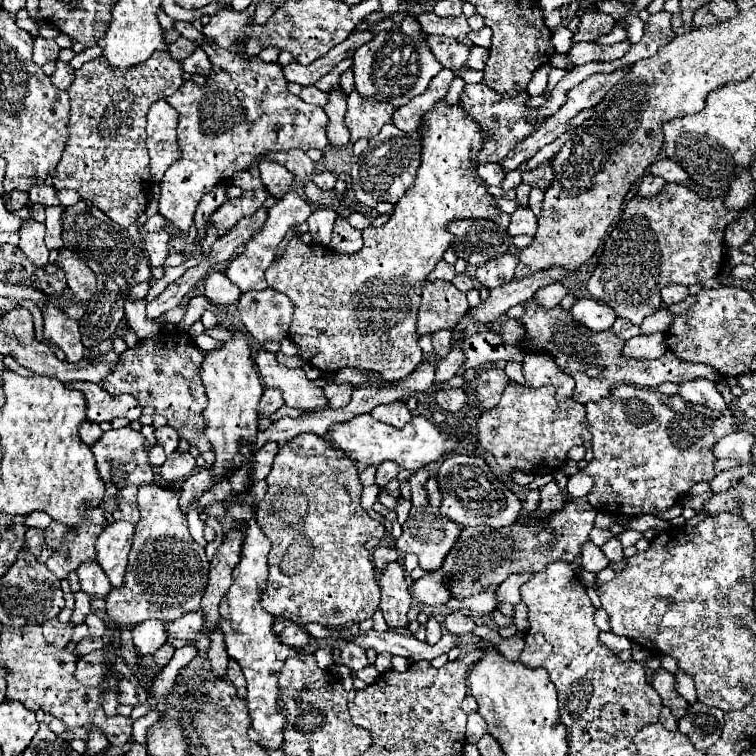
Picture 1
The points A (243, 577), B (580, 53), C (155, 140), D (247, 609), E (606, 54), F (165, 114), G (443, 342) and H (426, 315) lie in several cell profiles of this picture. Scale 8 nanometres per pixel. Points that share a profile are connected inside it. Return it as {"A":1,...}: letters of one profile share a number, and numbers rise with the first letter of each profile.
{"A":1,"B":2,"C":3,"D":1,"E":2,"F":3,"G":4,"H":5}

